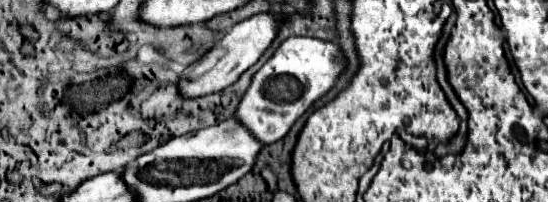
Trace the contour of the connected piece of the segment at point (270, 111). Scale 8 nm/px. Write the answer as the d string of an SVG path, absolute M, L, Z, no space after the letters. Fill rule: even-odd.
M289 37L281 43L275 55L253 75L251 87L237 107L237 117L261 143L275 143L289 133L293 123L317 99L331 91L345 67L347 59L339 43L317 37Z

